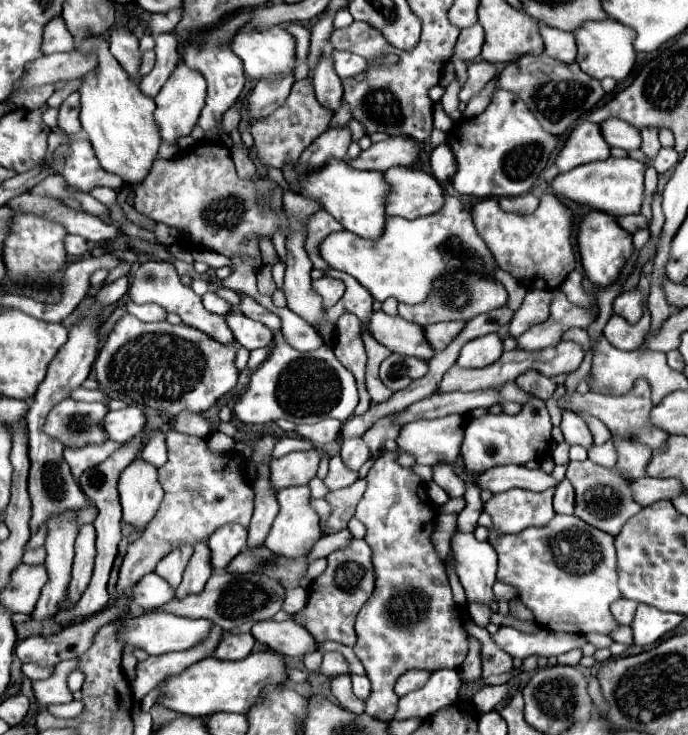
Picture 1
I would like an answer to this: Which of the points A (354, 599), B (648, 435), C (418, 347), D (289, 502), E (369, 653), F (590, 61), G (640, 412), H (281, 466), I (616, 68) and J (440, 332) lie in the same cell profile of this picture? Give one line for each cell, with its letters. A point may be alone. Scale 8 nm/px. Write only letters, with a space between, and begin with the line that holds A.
A
B G
C
D
E
F I
H
J

